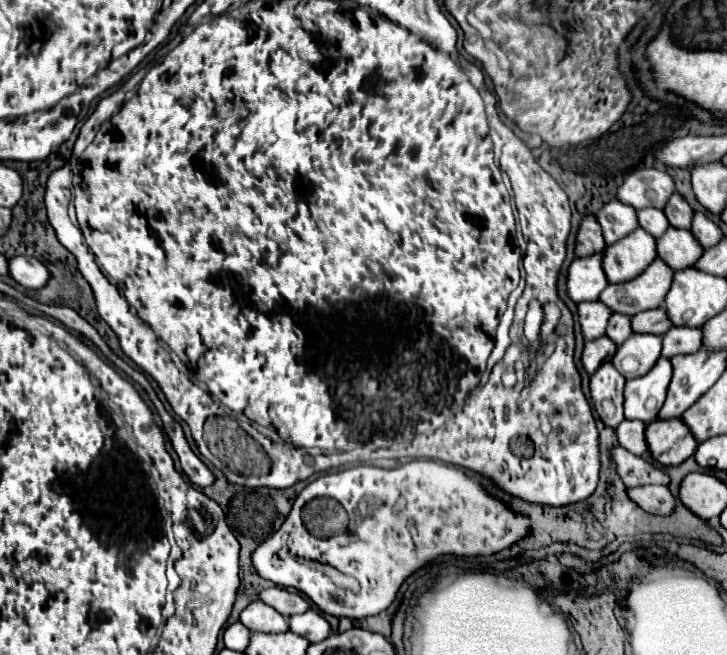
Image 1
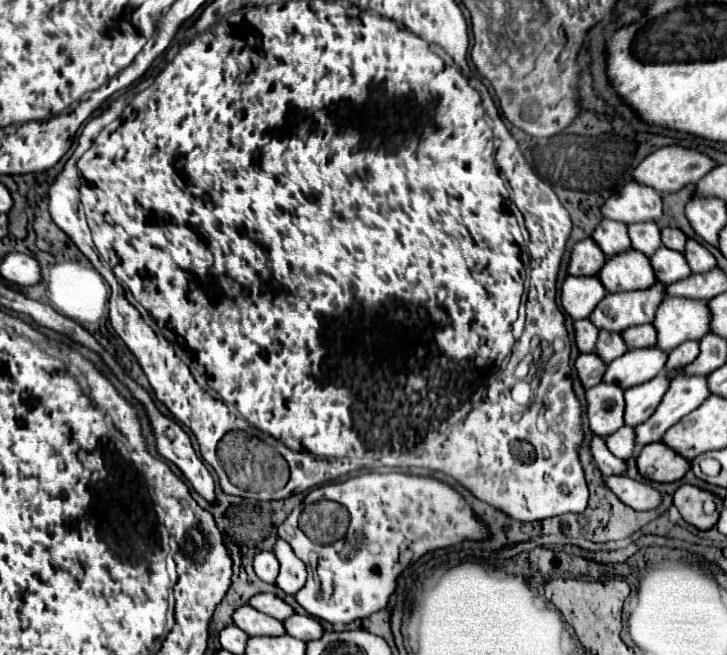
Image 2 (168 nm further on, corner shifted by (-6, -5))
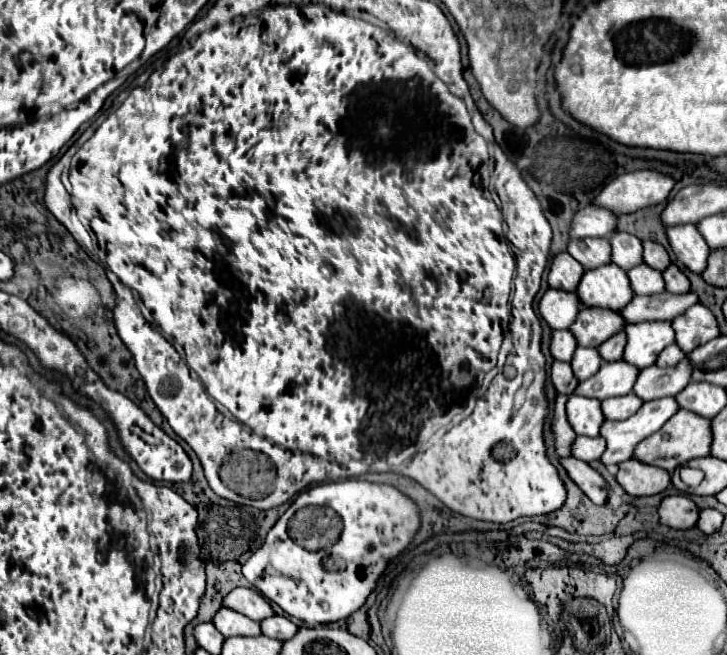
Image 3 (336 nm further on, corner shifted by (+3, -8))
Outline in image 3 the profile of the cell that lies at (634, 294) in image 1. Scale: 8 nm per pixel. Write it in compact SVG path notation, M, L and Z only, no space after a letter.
M583 305L571 331L577 337L579 347L599 347L603 341L625 329L625 325L627 321L619 311Z

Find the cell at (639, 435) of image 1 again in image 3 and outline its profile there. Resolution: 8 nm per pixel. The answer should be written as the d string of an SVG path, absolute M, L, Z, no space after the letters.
M577 437L573 445L573 457L581 461L595 461L605 453L605 439L603 437Z

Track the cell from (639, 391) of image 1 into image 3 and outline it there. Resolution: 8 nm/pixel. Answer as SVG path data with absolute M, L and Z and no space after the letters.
M629 393L623 397L605 399L601 405L605 409L607 421L623 421L623 419L629 419L631 415L635 415L639 411L639 407L643 405L643 399L637 397L635 393Z

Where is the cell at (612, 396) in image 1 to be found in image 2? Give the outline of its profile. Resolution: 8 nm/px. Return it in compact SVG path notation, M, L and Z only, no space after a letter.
M600 382L586 390L586 418L590 430L606 438L624 426L624 390L616 384Z

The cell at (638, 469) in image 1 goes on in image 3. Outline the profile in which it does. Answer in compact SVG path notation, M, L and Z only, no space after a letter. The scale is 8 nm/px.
M559 395L557 401L555 401L555 417L553 417L553 433L555 433L555 447L557 447L557 453L561 459L567 459L567 457L573 457L571 453L571 447L573 447L573 441L575 441L575 431L573 427L569 425L567 421L567 413L565 413L565 401L567 401L567 395Z

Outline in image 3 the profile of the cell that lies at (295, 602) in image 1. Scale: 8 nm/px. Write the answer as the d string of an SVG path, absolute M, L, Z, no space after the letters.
M237 587L233 589L227 597L225 597L225 607L247 615L253 621L263 621L267 617L273 617L273 609L269 605L269 601L255 589L243 589Z

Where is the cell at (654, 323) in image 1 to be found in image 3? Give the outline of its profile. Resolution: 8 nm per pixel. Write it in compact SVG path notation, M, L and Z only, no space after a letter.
M621 331L621 333L615 333L603 345L599 345L599 353L601 357L605 357L605 361L619 361L623 359L625 345L627 345L627 337L625 337L625 331Z

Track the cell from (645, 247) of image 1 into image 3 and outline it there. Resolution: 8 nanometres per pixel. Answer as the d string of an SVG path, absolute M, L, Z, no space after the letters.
M609 263L587 271L577 287L577 295L589 307L621 311L633 299L633 289L627 271Z

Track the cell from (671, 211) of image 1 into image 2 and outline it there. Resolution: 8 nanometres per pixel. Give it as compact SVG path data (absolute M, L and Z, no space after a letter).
M662 228L662 244L670 250L678 250L684 252L684 244L686 244L686 236L682 234L682 230L678 228Z

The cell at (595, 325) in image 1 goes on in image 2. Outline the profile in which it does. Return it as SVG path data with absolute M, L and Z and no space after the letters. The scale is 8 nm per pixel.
M576 320L574 322L574 332L576 332L576 346L584 354L594 352L596 338L598 338L598 328L590 320Z

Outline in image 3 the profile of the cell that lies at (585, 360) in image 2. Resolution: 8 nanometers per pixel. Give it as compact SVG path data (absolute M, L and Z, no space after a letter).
M555 361L553 363L553 367L551 367L551 381L553 381L555 389L561 395L573 395L577 385L579 385L579 379L573 375L571 365L563 363L563 361Z

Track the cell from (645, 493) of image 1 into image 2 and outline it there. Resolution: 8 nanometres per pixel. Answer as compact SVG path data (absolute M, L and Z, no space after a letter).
M602 476L602 480L626 506L634 510L652 510L660 504L660 494L650 484L642 484L626 476Z

